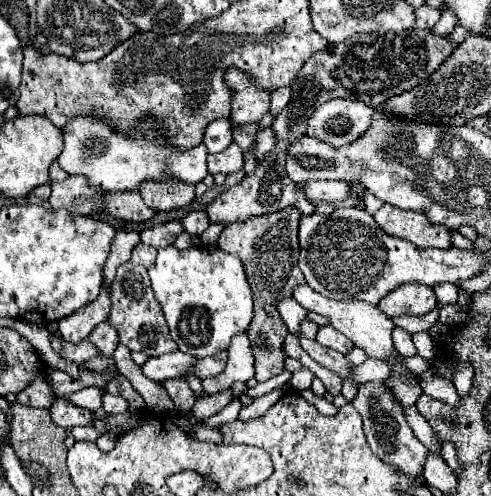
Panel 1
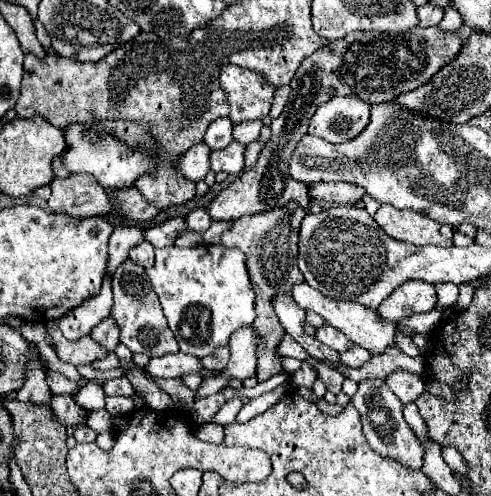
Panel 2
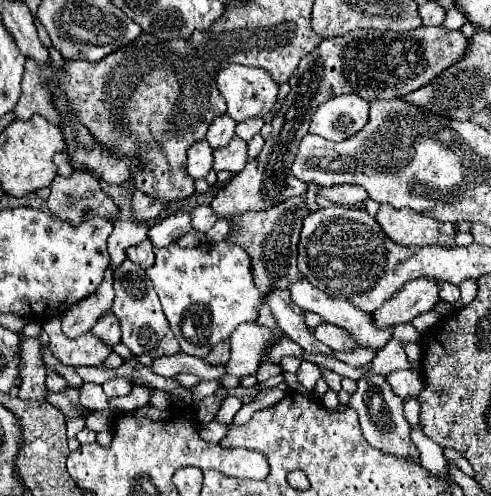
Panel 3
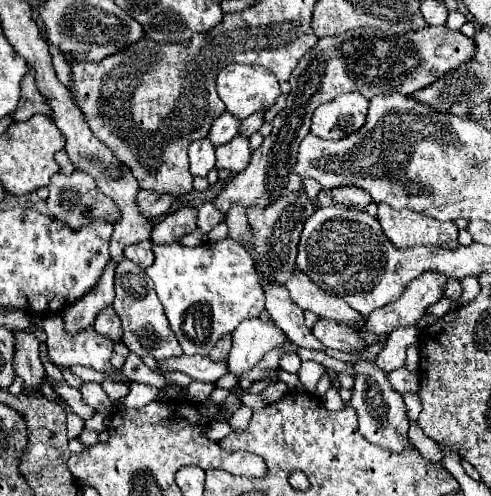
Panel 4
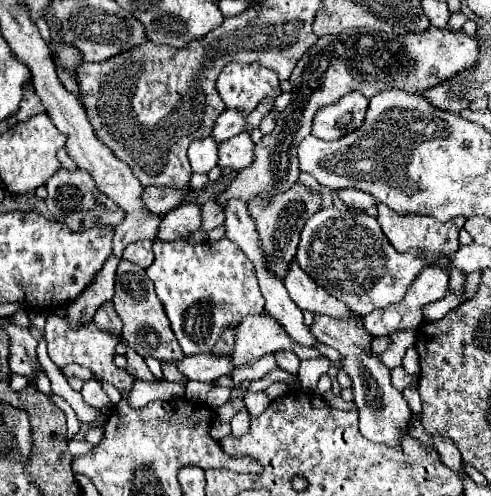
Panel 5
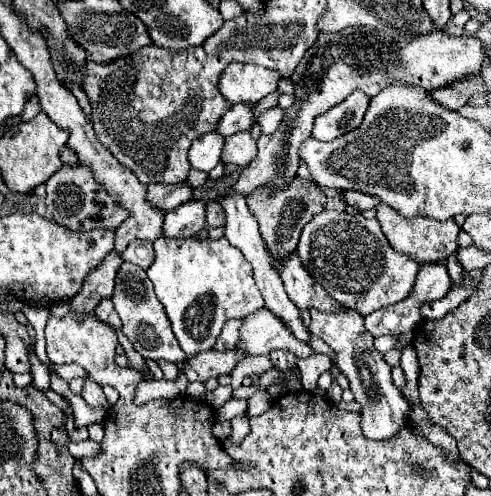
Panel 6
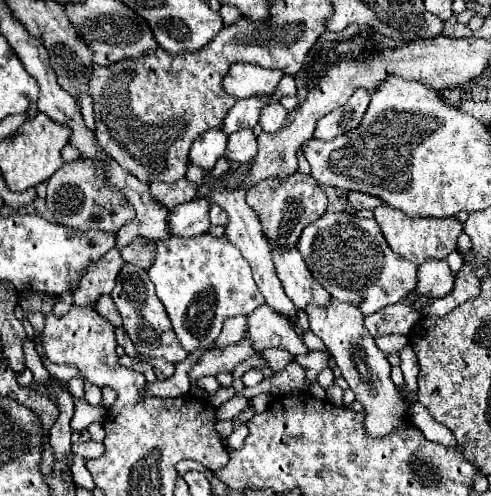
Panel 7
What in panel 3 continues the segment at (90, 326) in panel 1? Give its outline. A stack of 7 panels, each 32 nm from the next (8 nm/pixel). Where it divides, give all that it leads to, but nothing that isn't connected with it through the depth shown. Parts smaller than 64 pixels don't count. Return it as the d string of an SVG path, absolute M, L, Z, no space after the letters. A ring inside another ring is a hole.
M112 266L104 272L104 280L98 286L98 290L86 298L82 298L80 302L76 302L74 306L70 306L62 316L62 330L66 336L80 336L84 332L88 332L96 320L100 318L100 314L108 312L112 308L114 302L114 288L112 288Z

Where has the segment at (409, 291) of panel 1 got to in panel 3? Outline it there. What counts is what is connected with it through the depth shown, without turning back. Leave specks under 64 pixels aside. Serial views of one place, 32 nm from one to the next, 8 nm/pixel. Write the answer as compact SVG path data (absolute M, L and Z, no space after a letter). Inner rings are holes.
M416 278L408 282L400 290L400 294L396 294L392 300L388 300L388 304L384 304L384 308L372 312L374 326L380 330L388 330L398 324L408 324L416 316L430 312L430 308L440 302L438 284L440 282L434 278Z

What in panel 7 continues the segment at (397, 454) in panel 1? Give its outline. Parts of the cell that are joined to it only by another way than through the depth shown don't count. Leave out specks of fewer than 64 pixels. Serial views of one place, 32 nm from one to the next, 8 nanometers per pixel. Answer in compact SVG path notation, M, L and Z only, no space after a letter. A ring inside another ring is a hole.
M330 298L326 306L308 304L306 314L310 320L310 330L326 344L328 354L336 360L342 376L354 390L356 400L364 406L366 432L370 436L386 436L388 432L392 432L392 428L396 428L396 424L400 424L400 418L408 412L408 406L400 400L400 394L390 380L392 366L386 360L386 354L376 348L374 338L364 328L364 314L360 312L360 308L356 304L346 304Z

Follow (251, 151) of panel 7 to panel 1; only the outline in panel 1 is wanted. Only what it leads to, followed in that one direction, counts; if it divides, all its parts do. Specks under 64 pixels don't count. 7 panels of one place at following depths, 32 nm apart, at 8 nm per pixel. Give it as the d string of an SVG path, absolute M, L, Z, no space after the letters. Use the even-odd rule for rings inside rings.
M232 142L226 150L208 156L208 172L210 174L218 174L218 172L232 174L232 172L242 170L242 166L244 166L242 148L236 142Z

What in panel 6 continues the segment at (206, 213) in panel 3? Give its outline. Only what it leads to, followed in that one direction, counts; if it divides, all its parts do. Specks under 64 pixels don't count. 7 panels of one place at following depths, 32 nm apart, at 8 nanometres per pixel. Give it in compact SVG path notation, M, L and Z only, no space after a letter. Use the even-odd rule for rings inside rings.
M208 202L208 206L206 206L206 220L208 220L208 228L226 224L226 216L224 216L222 208L218 208L216 202Z

